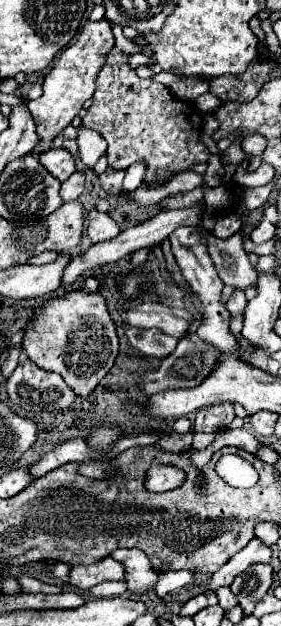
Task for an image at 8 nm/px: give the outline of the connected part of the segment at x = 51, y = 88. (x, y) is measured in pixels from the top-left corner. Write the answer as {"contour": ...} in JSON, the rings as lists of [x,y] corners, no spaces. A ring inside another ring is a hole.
{"contour":[[[107,18],[103,20],[87,20],[81,28],[81,34],[75,44],[65,48],[65,52],[59,56],[59,60],[53,64],[51,72],[45,76],[43,82],[43,96],[37,100],[29,100],[29,110],[35,116],[37,122],[37,134],[41,142],[33,148],[33,152],[41,154],[51,148],[53,138],[67,126],[71,120],[79,114],[83,108],[83,102],[93,96],[95,90],[95,78],[101,70],[101,64],[105,64],[105,56],[115,48],[115,38],[111,32],[111,22]]]}

